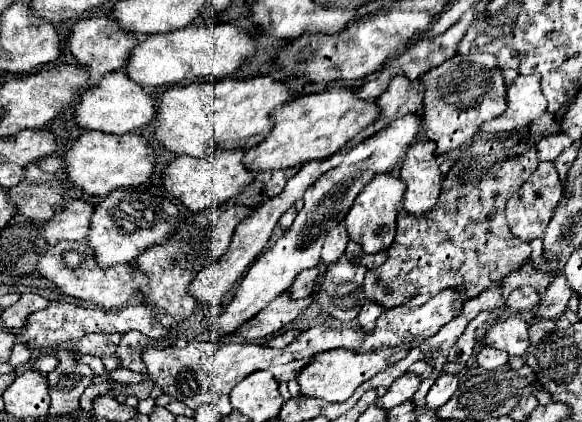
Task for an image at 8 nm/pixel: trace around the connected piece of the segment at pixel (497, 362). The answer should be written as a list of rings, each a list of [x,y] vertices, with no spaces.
[[[480,346],[478,352],[476,352],[476,364],[486,368],[486,370],[494,370],[494,368],[500,368],[508,362],[508,356],[506,352],[500,352],[500,350],[494,350],[490,346]]]

